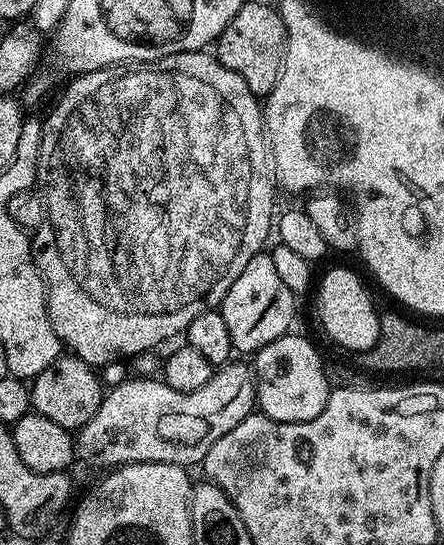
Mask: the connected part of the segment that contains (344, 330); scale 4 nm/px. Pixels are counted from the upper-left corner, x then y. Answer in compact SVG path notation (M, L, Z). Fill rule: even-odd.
M337 266L334 270L327 271L322 278L320 275L316 290L317 314L321 317L321 326L325 329L326 336L345 350L370 350L375 340L379 340L381 314L373 307L373 298L369 295L364 280L355 271L348 270L345 266Z

